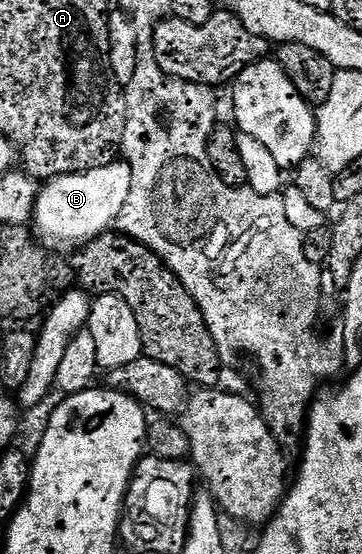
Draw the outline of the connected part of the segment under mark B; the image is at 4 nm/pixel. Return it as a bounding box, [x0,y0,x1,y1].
[33,170,131,249]

